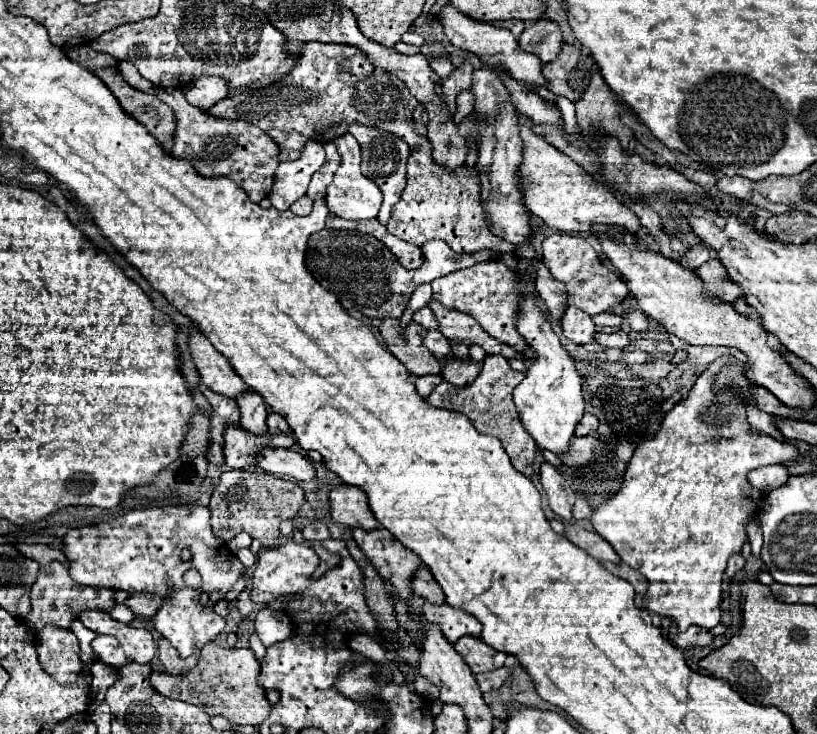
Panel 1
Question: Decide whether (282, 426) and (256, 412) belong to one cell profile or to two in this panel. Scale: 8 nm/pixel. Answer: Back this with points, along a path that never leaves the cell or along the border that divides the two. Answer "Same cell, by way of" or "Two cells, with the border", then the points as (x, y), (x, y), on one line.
Two cells, with the border (269, 413), (267, 419), (265, 420), (269, 432)

